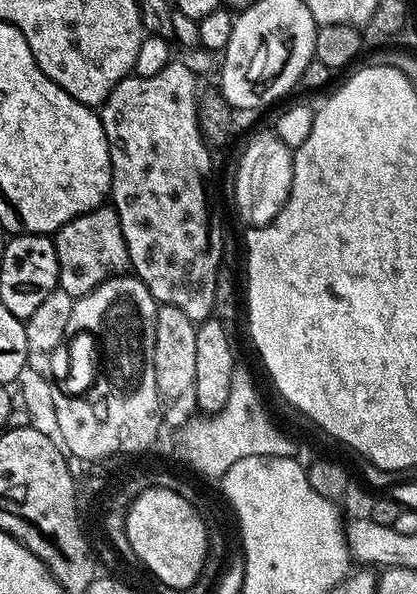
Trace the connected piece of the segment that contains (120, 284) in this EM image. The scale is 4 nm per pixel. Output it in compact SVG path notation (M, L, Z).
M114 276L101 283L92 293L81 295L75 300L71 316L68 317L68 327L70 331L94 336L105 360L154 365L157 308L151 291L137 276Z

